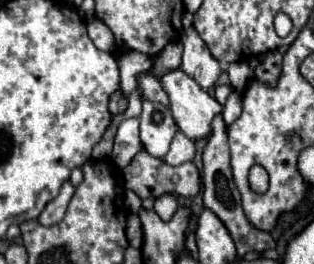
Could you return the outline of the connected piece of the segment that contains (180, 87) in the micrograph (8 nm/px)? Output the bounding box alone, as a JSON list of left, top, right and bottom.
[162,70,224,140]

